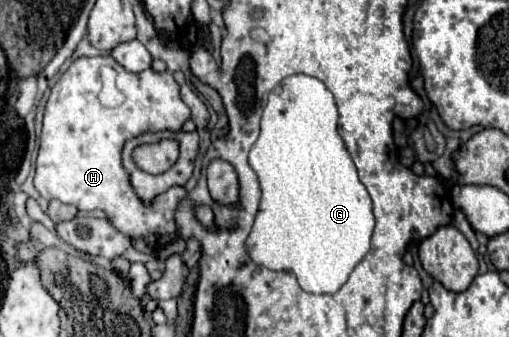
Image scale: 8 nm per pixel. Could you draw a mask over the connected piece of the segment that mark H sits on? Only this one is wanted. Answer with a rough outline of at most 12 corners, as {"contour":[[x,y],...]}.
{"contour":[[75,60],[45,106],[35,188],[161,250],[187,190],[143,202],[127,140],[191,110],[169,70]]}

